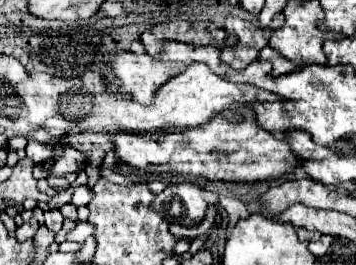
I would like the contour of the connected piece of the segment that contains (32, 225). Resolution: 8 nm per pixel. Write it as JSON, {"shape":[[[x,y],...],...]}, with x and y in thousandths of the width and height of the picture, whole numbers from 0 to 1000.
{"shape":[[[81,826],[81,834],[70,834],[59,857],[48,857],[48,902],[53,902],[53,909],[93,902],[93,887],[104,879],[104,864],[110,864],[104,826]]]}

